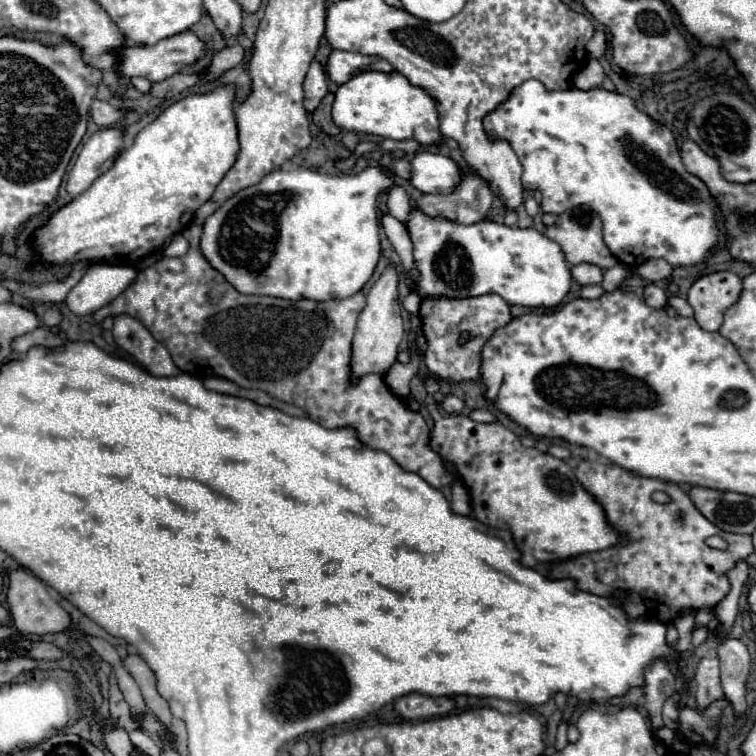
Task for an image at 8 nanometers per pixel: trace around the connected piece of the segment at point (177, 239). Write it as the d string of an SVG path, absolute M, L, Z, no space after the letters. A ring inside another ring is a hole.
M176 234L172 238L172 242L162 250L164 256L184 256L186 252L188 252L188 242L186 242L186 238L182 234Z

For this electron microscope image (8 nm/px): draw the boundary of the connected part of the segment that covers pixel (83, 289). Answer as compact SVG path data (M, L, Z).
M92 264L82 282L78 282L66 296L66 304L74 314L92 314L120 296L134 280L138 270L132 266Z

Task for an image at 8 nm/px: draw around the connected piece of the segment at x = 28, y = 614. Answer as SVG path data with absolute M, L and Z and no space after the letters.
M14 570L8 574L8 610L12 612L14 626L22 634L32 634L32 636L46 636L46 634L58 634L58 632L68 632L74 628L70 614L60 606L56 594L32 572L28 570Z

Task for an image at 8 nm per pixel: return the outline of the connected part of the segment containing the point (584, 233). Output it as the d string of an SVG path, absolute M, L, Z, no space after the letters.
M580 206L580 208L574 208L574 210L560 214L556 218L556 224L548 226L546 236L562 248L566 262L572 264L572 266L588 262L588 264L596 264L602 270L606 270L606 268L612 268L612 266L618 264L618 260L614 258L614 254L606 248L606 244L602 240L602 220L600 220L600 216L588 206Z

